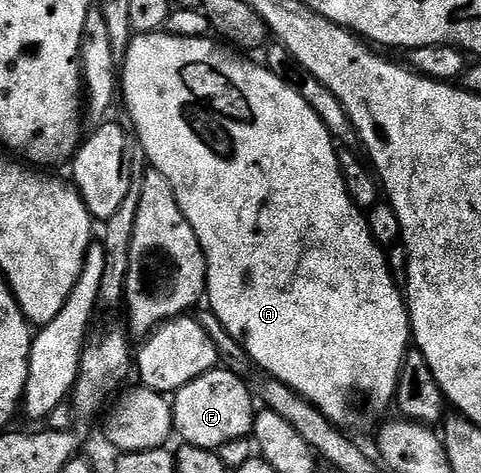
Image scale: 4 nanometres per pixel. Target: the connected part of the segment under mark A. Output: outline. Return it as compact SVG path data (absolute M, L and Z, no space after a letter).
M166 32L136 33L121 61L121 102L123 98L127 114L135 125L134 137L144 149L146 161L154 170L161 172L165 180L169 180L177 204L201 244L207 261L205 298L211 301L208 302L210 310L217 320L221 320L221 324L225 324L229 336L242 344L252 363L264 370L264 375L283 382L307 402L314 404L338 430L352 436L367 434L371 429L372 433L388 417L387 409L392 409L403 357L413 342L405 294L400 287L399 290L395 287L396 277L388 267L384 247L373 240L364 211L354 206L345 192L336 143L325 124L321 124L317 112L305 104L298 89L290 82L283 82L273 76L266 65L259 63L258 66L247 58L250 57L228 48L211 36L182 38Z

